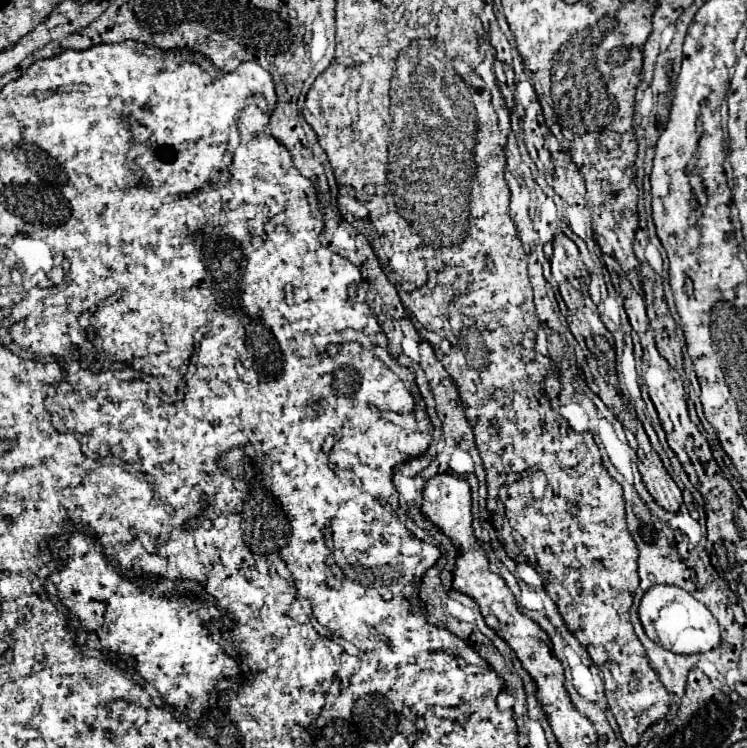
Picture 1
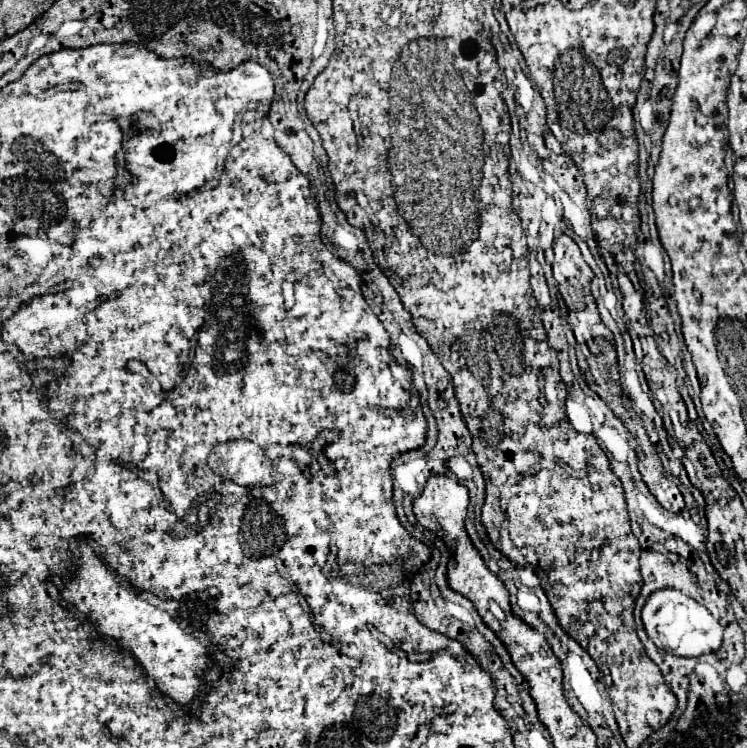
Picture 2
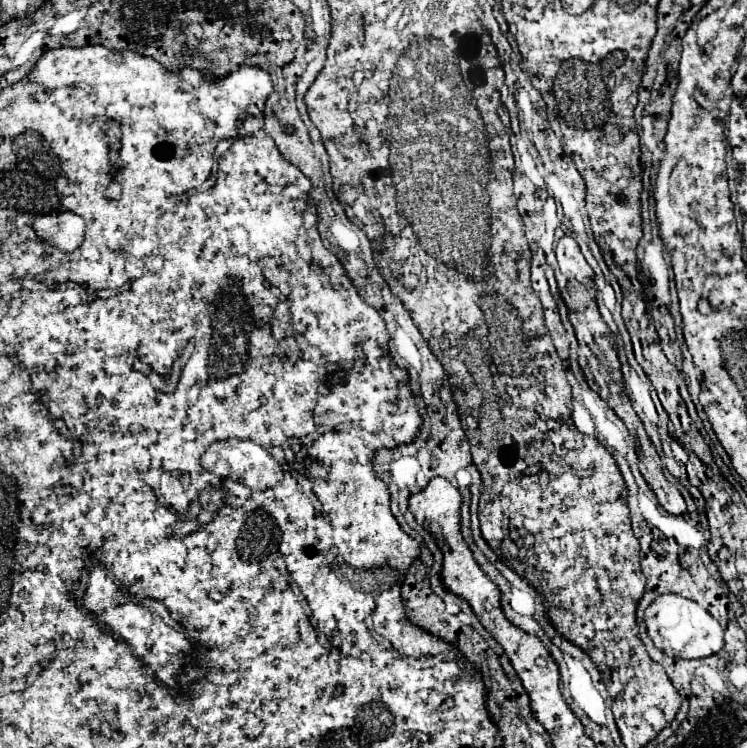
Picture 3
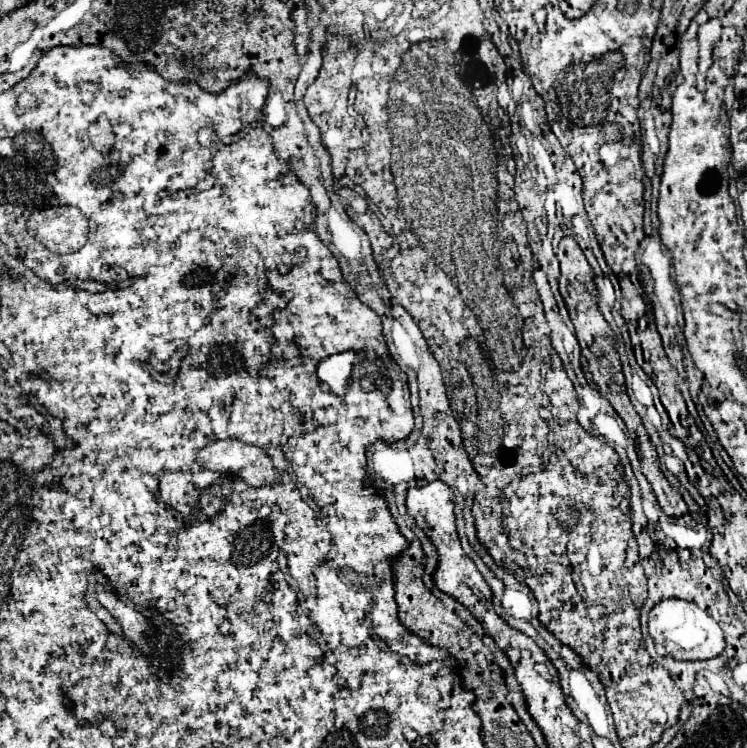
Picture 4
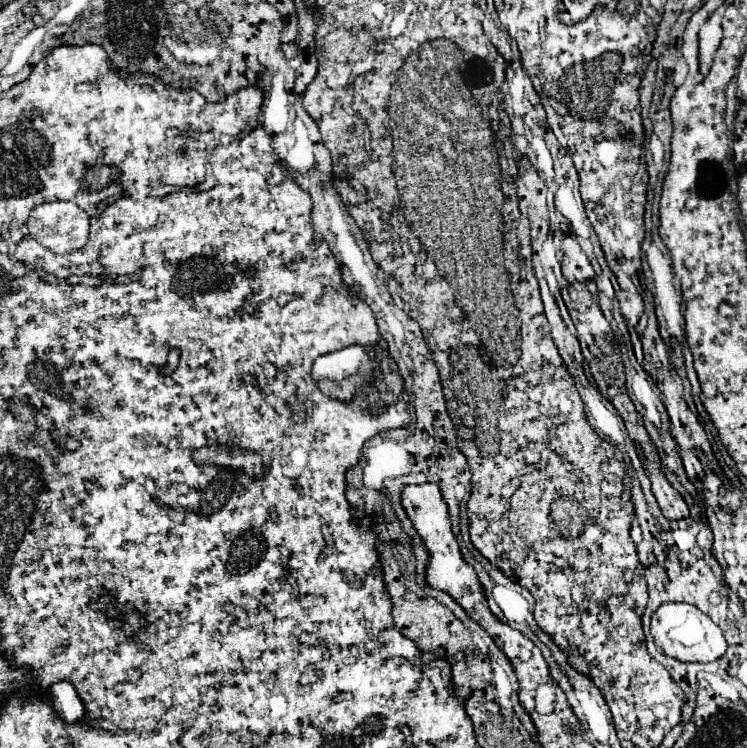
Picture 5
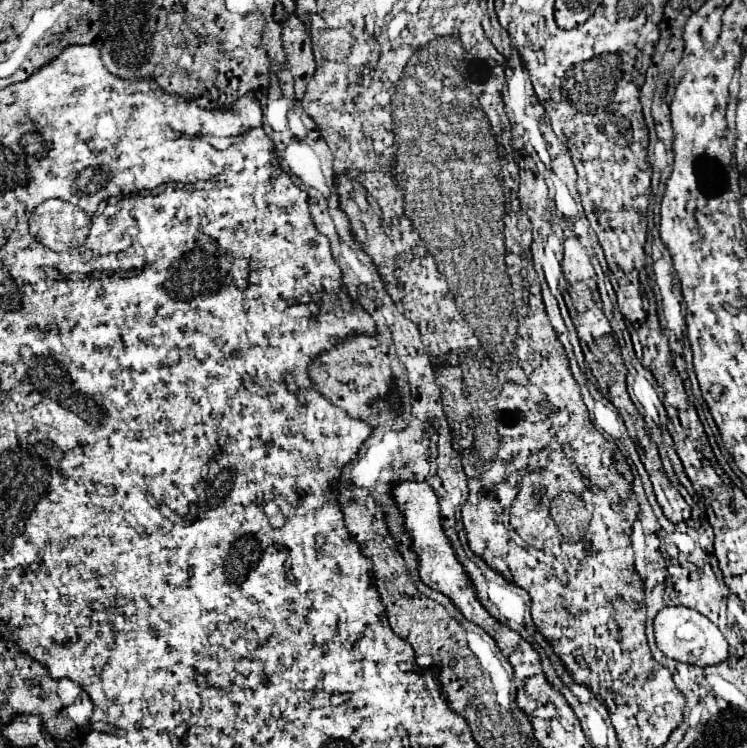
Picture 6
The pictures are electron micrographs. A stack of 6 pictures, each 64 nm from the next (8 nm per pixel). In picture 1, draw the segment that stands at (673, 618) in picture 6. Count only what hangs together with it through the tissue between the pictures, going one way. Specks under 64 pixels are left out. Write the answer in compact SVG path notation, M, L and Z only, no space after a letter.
M652 586L642 598L638 614L646 636L674 654L700 654L714 650L720 644L720 626L716 618L704 604L678 586Z

